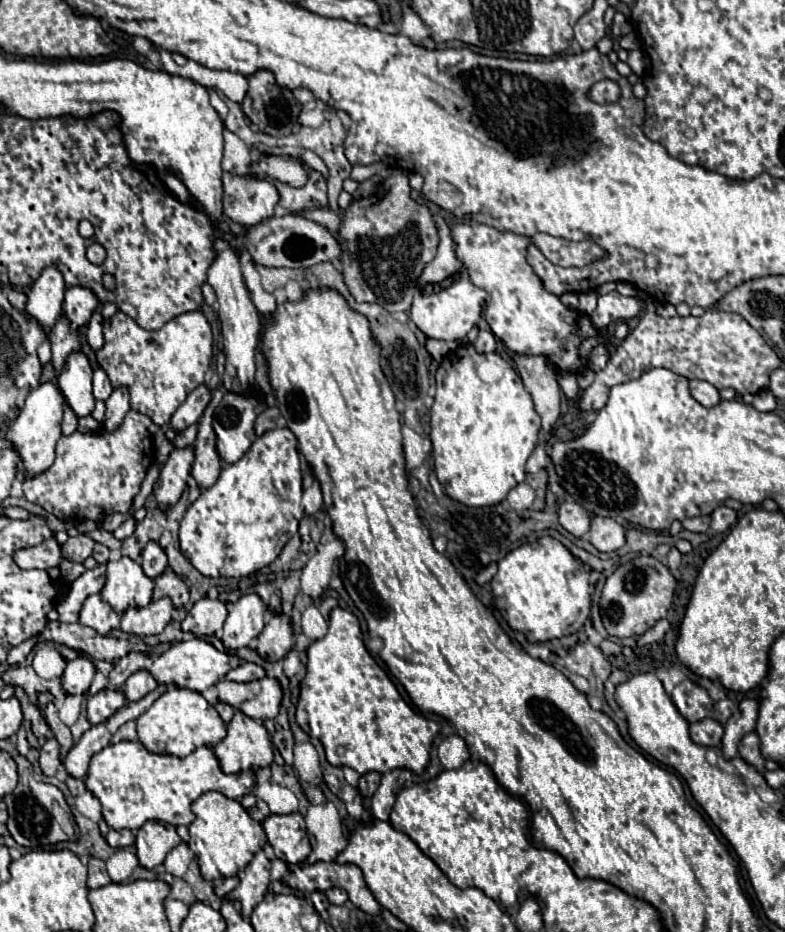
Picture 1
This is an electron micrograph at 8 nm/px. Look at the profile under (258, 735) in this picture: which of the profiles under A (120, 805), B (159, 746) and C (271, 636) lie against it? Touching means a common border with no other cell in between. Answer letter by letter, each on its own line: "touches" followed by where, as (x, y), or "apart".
A: touches (230, 773)
B: touches (222, 737)
C: apart

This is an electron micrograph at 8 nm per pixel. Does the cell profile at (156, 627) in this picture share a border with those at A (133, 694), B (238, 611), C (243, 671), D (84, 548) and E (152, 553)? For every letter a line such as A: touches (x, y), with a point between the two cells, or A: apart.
A: apart
B: apart
C: apart
D: apart
E: apart

